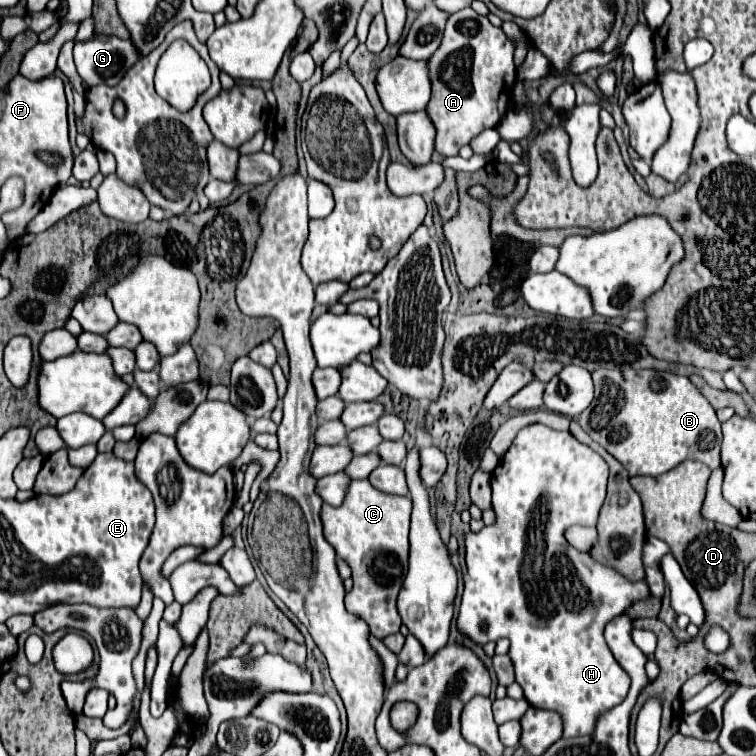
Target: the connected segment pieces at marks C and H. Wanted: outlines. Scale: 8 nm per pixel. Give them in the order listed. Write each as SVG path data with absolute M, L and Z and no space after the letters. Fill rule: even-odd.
M368 479L350 483L344 505L322 505L324 537L352 569L354 587L346 595L346 609L366 621L370 633L378 639L398 633L402 625L396 613L396 597L408 569L410 511L410 497L382 493Z
M528 425L516 435L512 447L502 457L502 465L498 463L492 471L496 523L480 533L466 535L468 573L464 575L458 629L480 645L502 637L510 639L508 655L526 701L536 709L558 711L564 717L564 737L590 735L600 716L628 695L630 677L620 669L604 643L604 627L614 617L624 615L634 603L650 597L646 579L630 581L618 569L596 561L590 553L574 549L564 537L570 525L596 525L606 499L606 483L608 463L588 445L570 433L546 425Z

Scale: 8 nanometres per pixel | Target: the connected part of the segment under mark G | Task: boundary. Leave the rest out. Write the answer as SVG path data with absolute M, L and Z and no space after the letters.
M96 35L74 45L74 63L86 85L106 83L114 87L140 59L142 55L132 39L120 39L116 35Z

